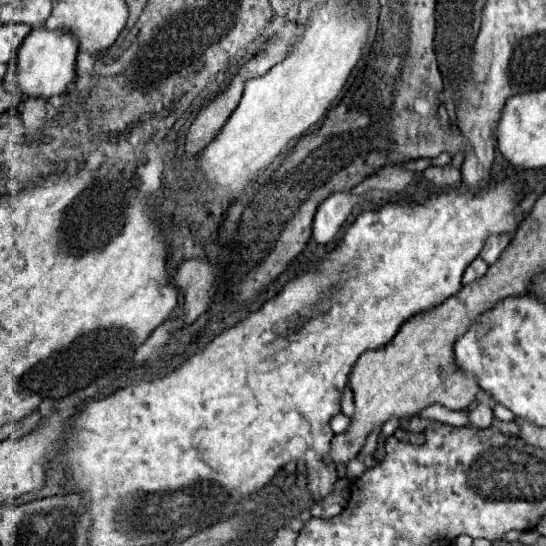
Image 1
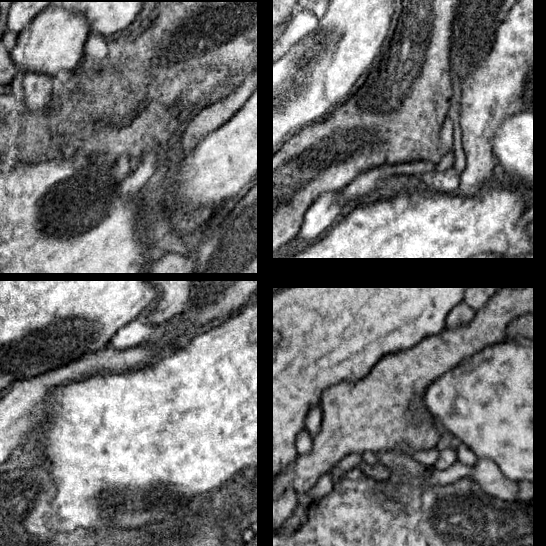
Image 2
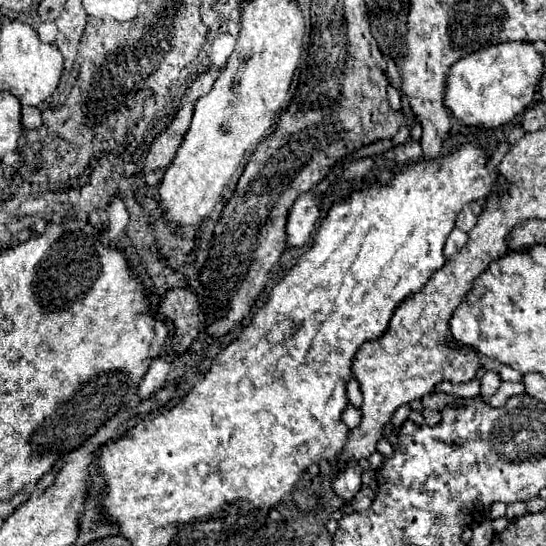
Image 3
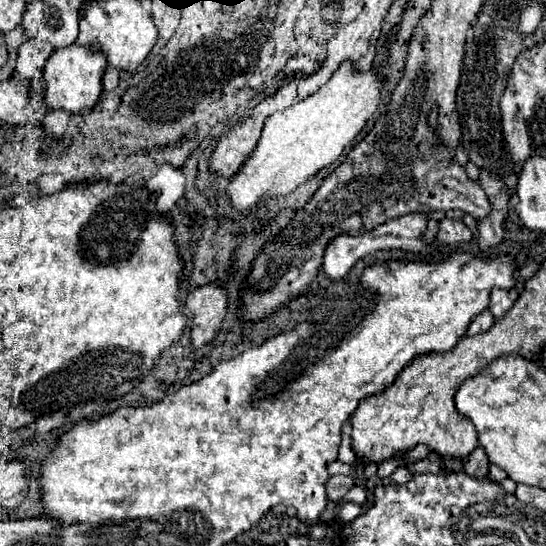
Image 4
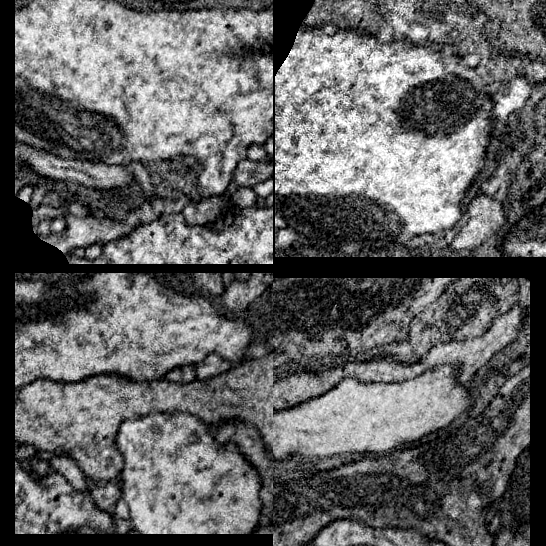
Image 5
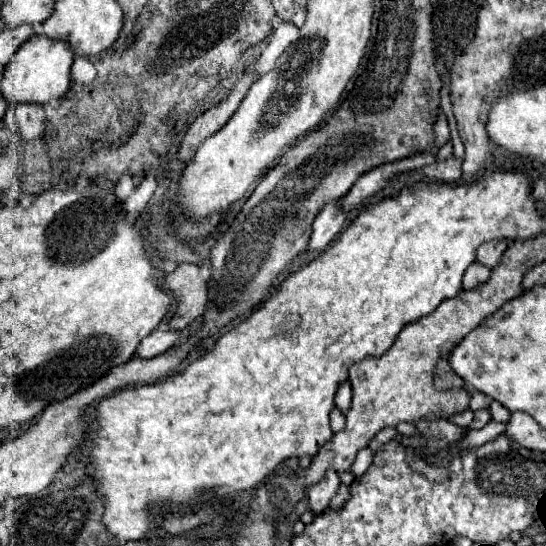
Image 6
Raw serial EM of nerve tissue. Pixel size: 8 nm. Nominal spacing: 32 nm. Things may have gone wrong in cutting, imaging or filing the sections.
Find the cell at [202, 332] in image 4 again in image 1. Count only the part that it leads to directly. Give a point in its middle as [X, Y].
[195, 277]

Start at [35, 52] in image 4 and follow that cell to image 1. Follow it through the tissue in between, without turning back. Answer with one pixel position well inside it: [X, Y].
[9, 37]

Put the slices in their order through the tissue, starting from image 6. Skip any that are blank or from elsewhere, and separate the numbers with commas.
6, 2, 3, 1, 5, 4

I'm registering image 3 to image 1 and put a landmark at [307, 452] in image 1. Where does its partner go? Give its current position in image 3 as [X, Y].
[326, 452]

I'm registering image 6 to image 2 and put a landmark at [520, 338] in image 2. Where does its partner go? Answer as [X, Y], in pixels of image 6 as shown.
[538, 288]

